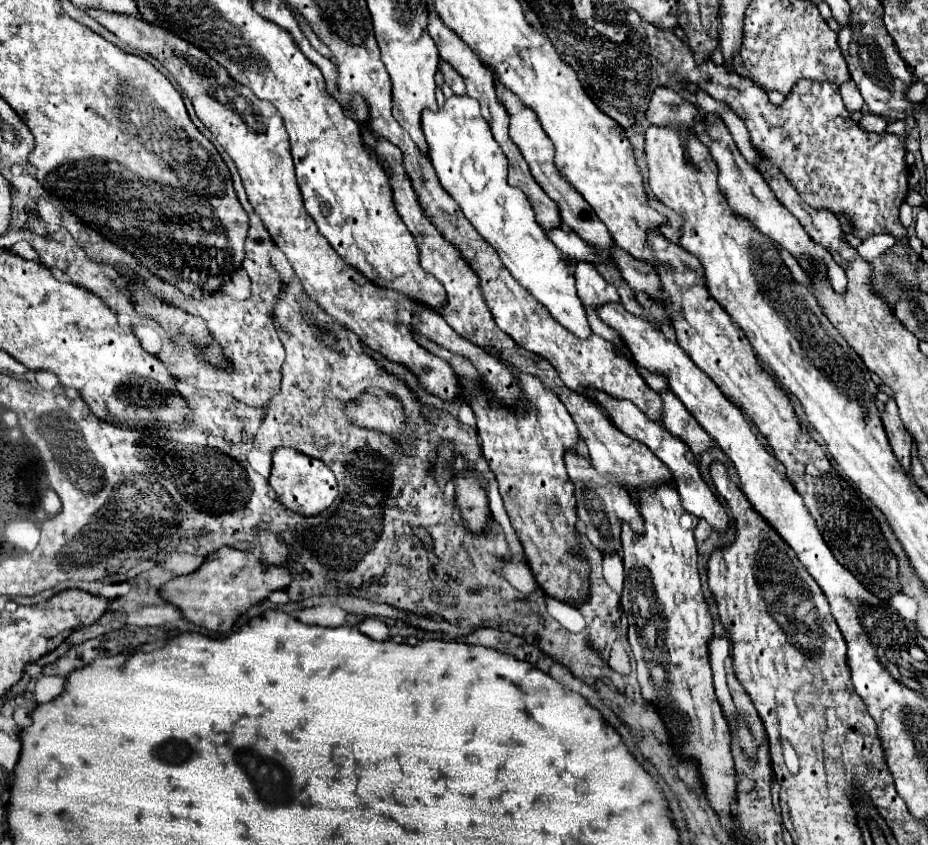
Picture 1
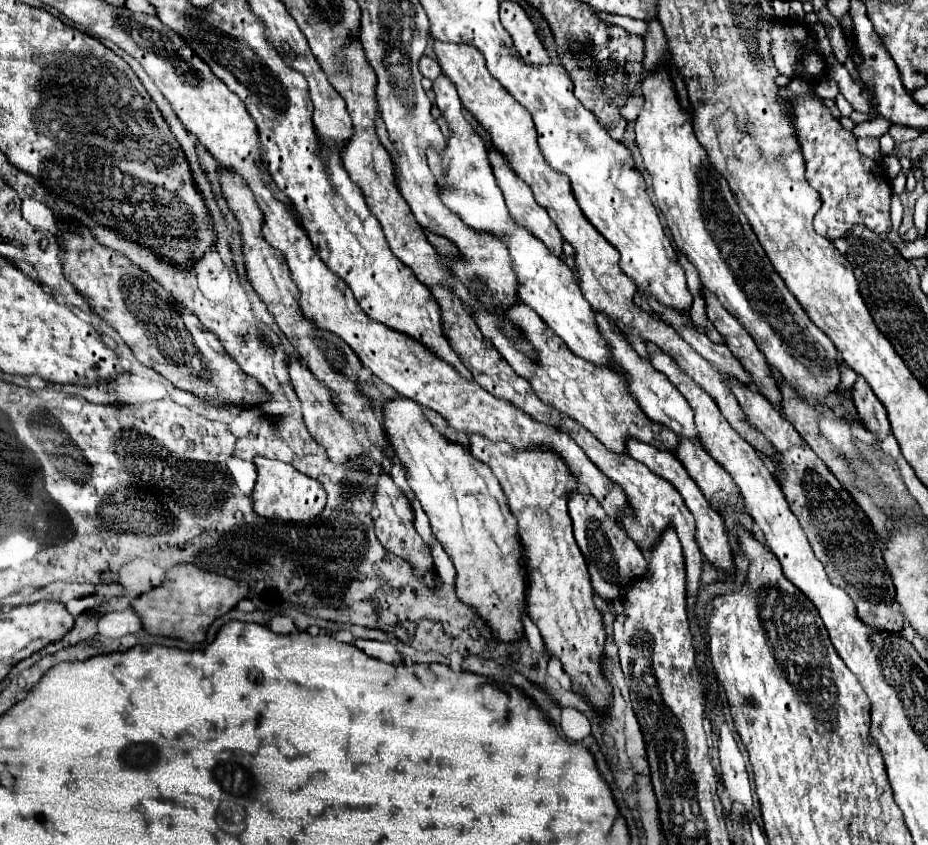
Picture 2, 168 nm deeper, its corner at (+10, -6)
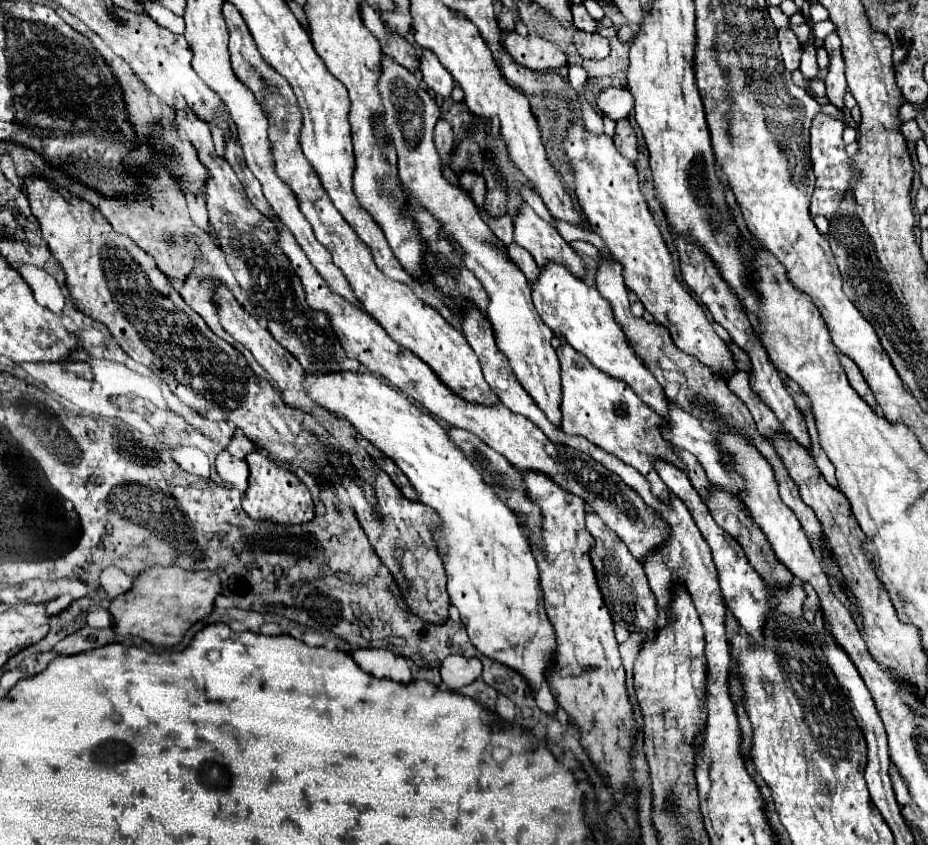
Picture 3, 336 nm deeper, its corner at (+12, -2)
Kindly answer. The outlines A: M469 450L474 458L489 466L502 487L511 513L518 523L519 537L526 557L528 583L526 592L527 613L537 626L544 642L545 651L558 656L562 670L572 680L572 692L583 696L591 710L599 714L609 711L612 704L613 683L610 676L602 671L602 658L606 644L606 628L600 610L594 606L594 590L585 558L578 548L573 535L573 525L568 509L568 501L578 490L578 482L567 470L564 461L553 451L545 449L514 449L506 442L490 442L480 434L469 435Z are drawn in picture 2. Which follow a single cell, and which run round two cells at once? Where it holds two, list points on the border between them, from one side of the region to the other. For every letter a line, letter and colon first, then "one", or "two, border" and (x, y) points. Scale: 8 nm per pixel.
A: one

